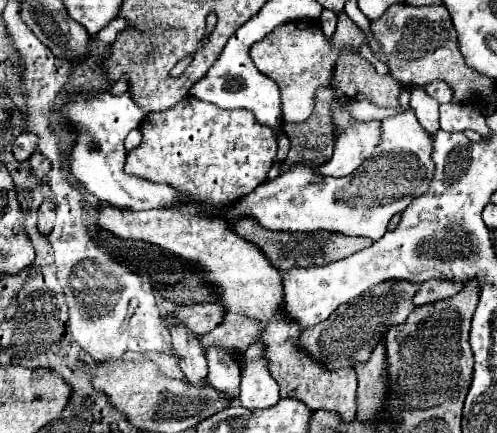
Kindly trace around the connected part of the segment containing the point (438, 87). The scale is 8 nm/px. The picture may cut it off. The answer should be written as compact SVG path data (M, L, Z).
M436 80L436 82L428 84L428 86L424 86L424 90L426 90L428 96L436 98L440 104L452 100L452 90L450 90L450 88L446 86L446 82L442 82L442 80Z

